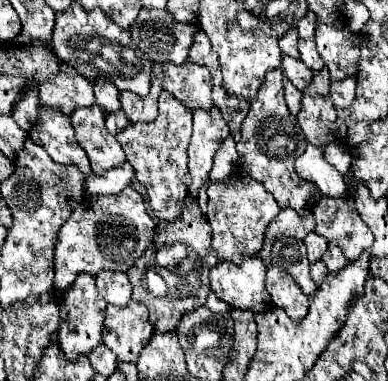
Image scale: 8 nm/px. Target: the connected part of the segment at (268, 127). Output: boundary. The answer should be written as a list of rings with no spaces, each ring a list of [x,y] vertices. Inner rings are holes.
[[[273,69],[267,73],[257,97],[251,101],[251,109],[243,121],[241,141],[237,143],[239,165],[245,169],[249,177],[259,181],[279,203],[281,209],[295,209],[301,217],[305,217],[309,207],[315,207],[321,199],[319,189],[301,179],[293,167],[295,159],[305,151],[307,141],[297,123],[297,119],[289,113],[283,97],[283,73],[281,69]]]

